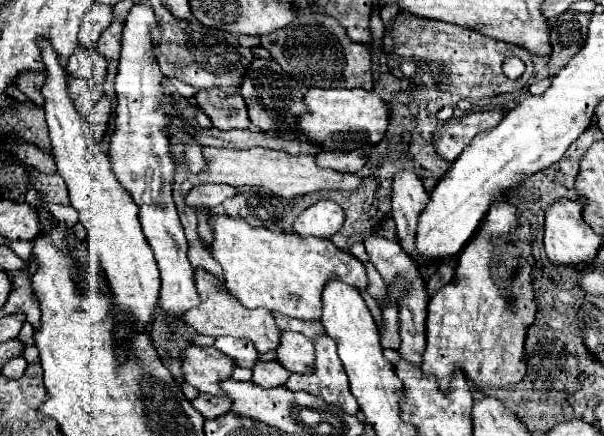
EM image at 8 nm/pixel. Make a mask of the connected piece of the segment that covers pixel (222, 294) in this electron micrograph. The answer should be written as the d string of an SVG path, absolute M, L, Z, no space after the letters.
M196 270L196 288L198 294L202 298L200 308L194 308L190 312L186 312L182 316L182 320L196 328L198 334L206 334L206 336L236 336L236 338L248 338L254 342L256 350L260 354L264 352L276 352L278 344L280 344L280 330L274 322L274 314L264 310L264 308L256 308L256 310L248 310L244 308L236 298L232 298L232 294L224 288L224 280L216 278L214 274L206 272L206 270Z

